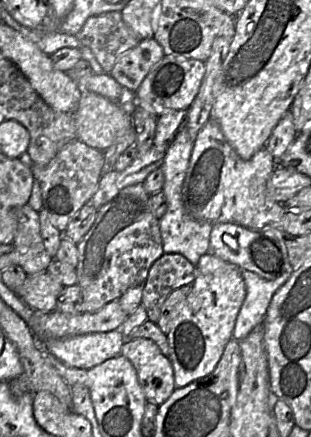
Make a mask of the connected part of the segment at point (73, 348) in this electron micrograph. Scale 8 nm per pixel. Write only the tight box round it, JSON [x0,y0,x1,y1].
[43,329,124,370]

